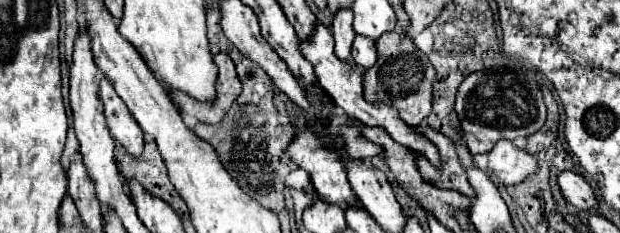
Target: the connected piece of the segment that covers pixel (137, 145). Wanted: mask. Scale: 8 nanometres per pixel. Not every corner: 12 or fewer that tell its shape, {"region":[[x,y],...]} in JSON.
{"region":[[106,78],[100,100],[112,138],[130,156],[144,132]]}

